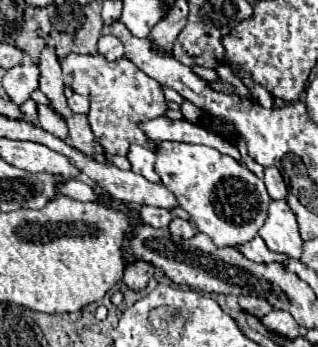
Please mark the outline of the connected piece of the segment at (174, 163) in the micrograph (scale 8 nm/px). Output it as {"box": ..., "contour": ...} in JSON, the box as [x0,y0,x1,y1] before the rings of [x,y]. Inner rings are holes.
{"box":[155,142,271,248],"contour":[[[161,142],[157,144],[155,172],[175,194],[179,206],[189,212],[197,230],[207,234],[219,248],[237,248],[243,242],[249,242],[267,220],[267,206],[271,204],[271,198],[265,182],[241,162],[215,148],[185,142]]]}

